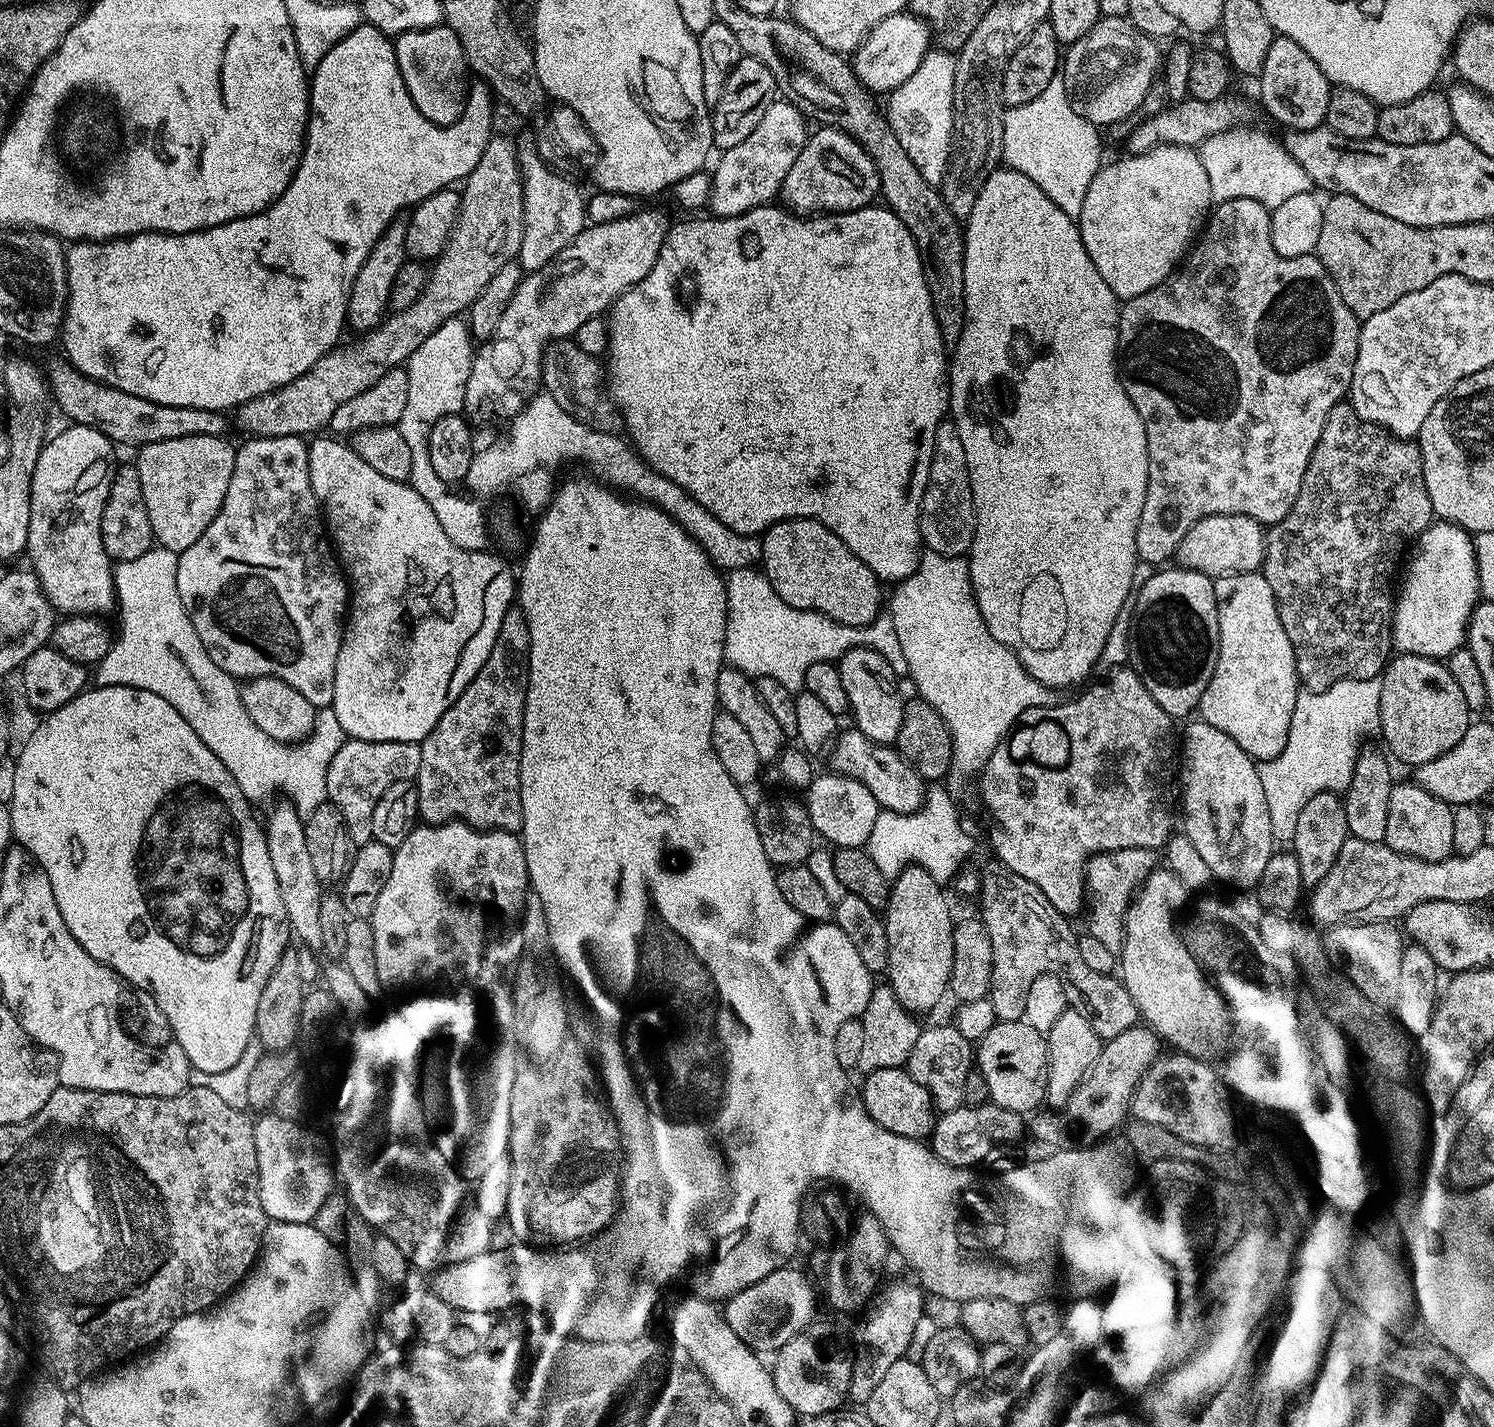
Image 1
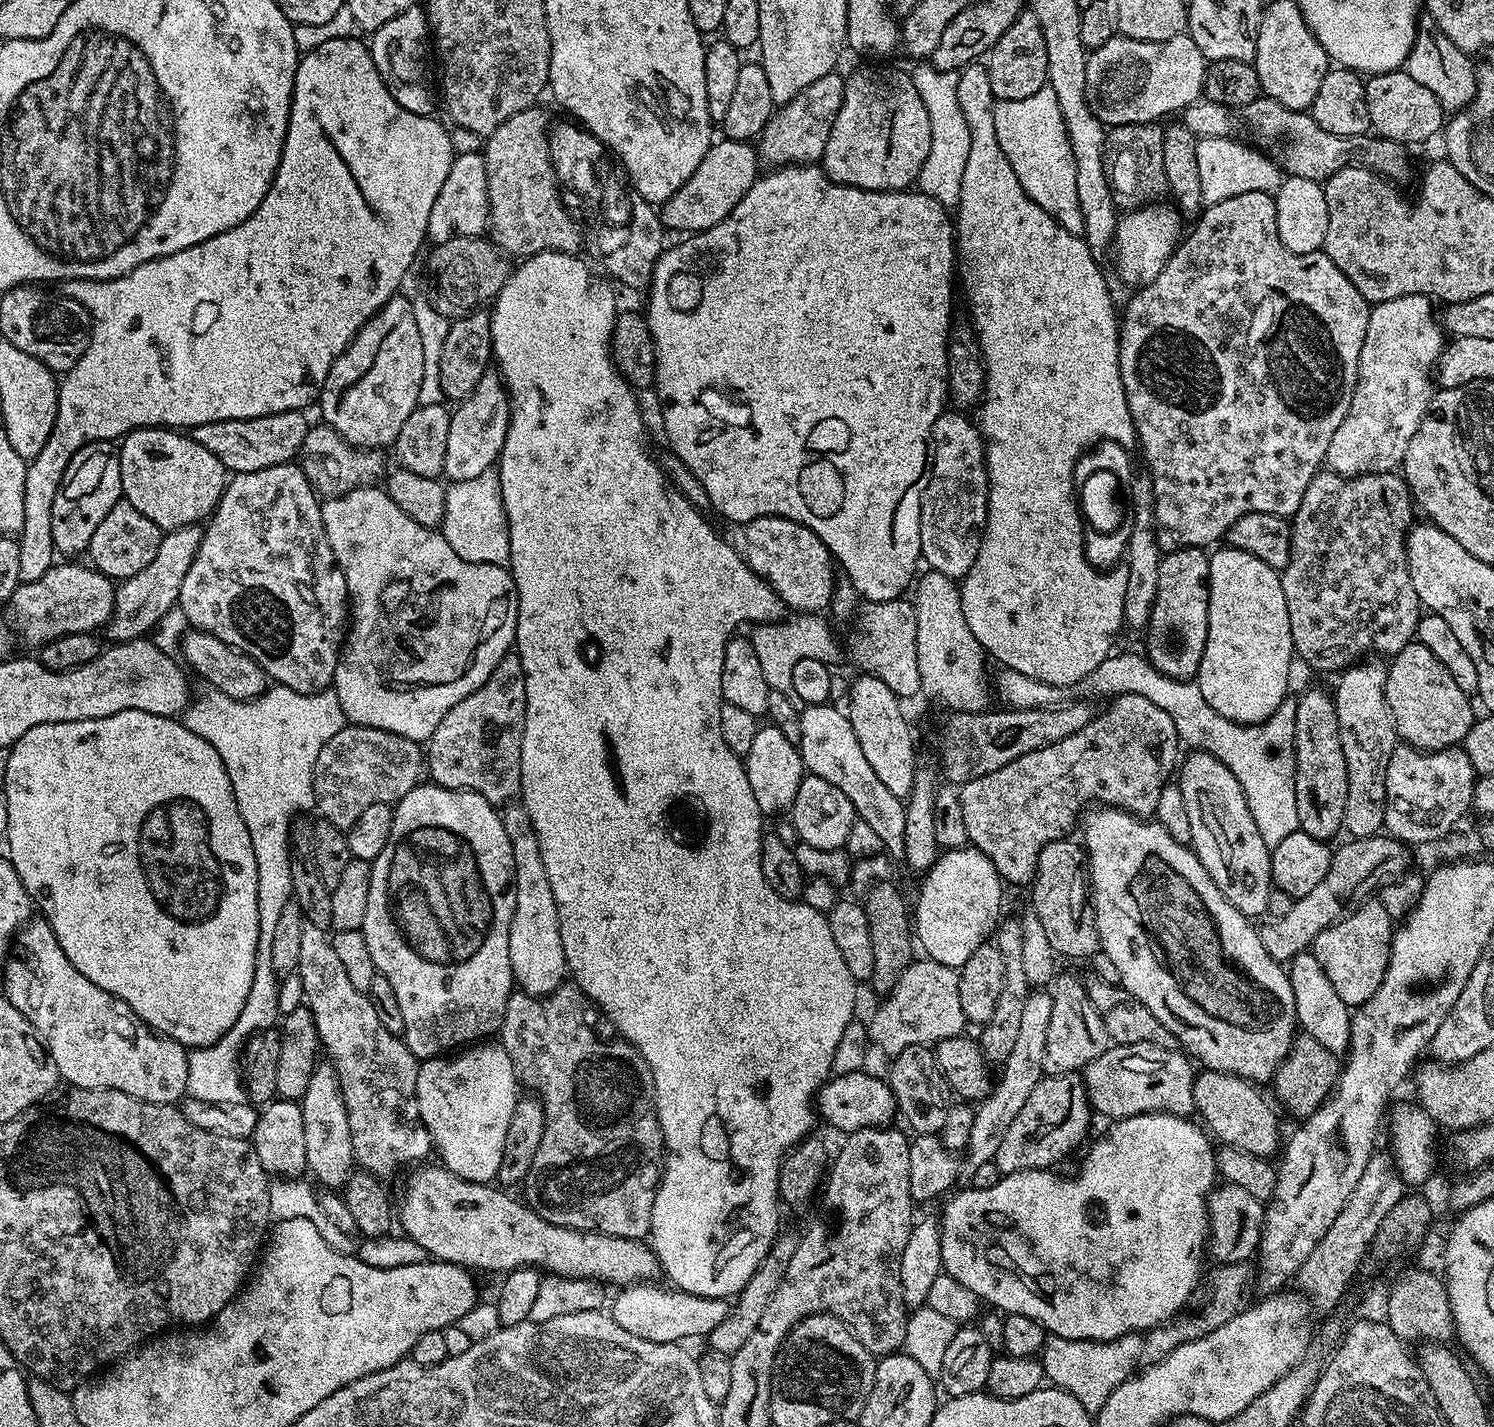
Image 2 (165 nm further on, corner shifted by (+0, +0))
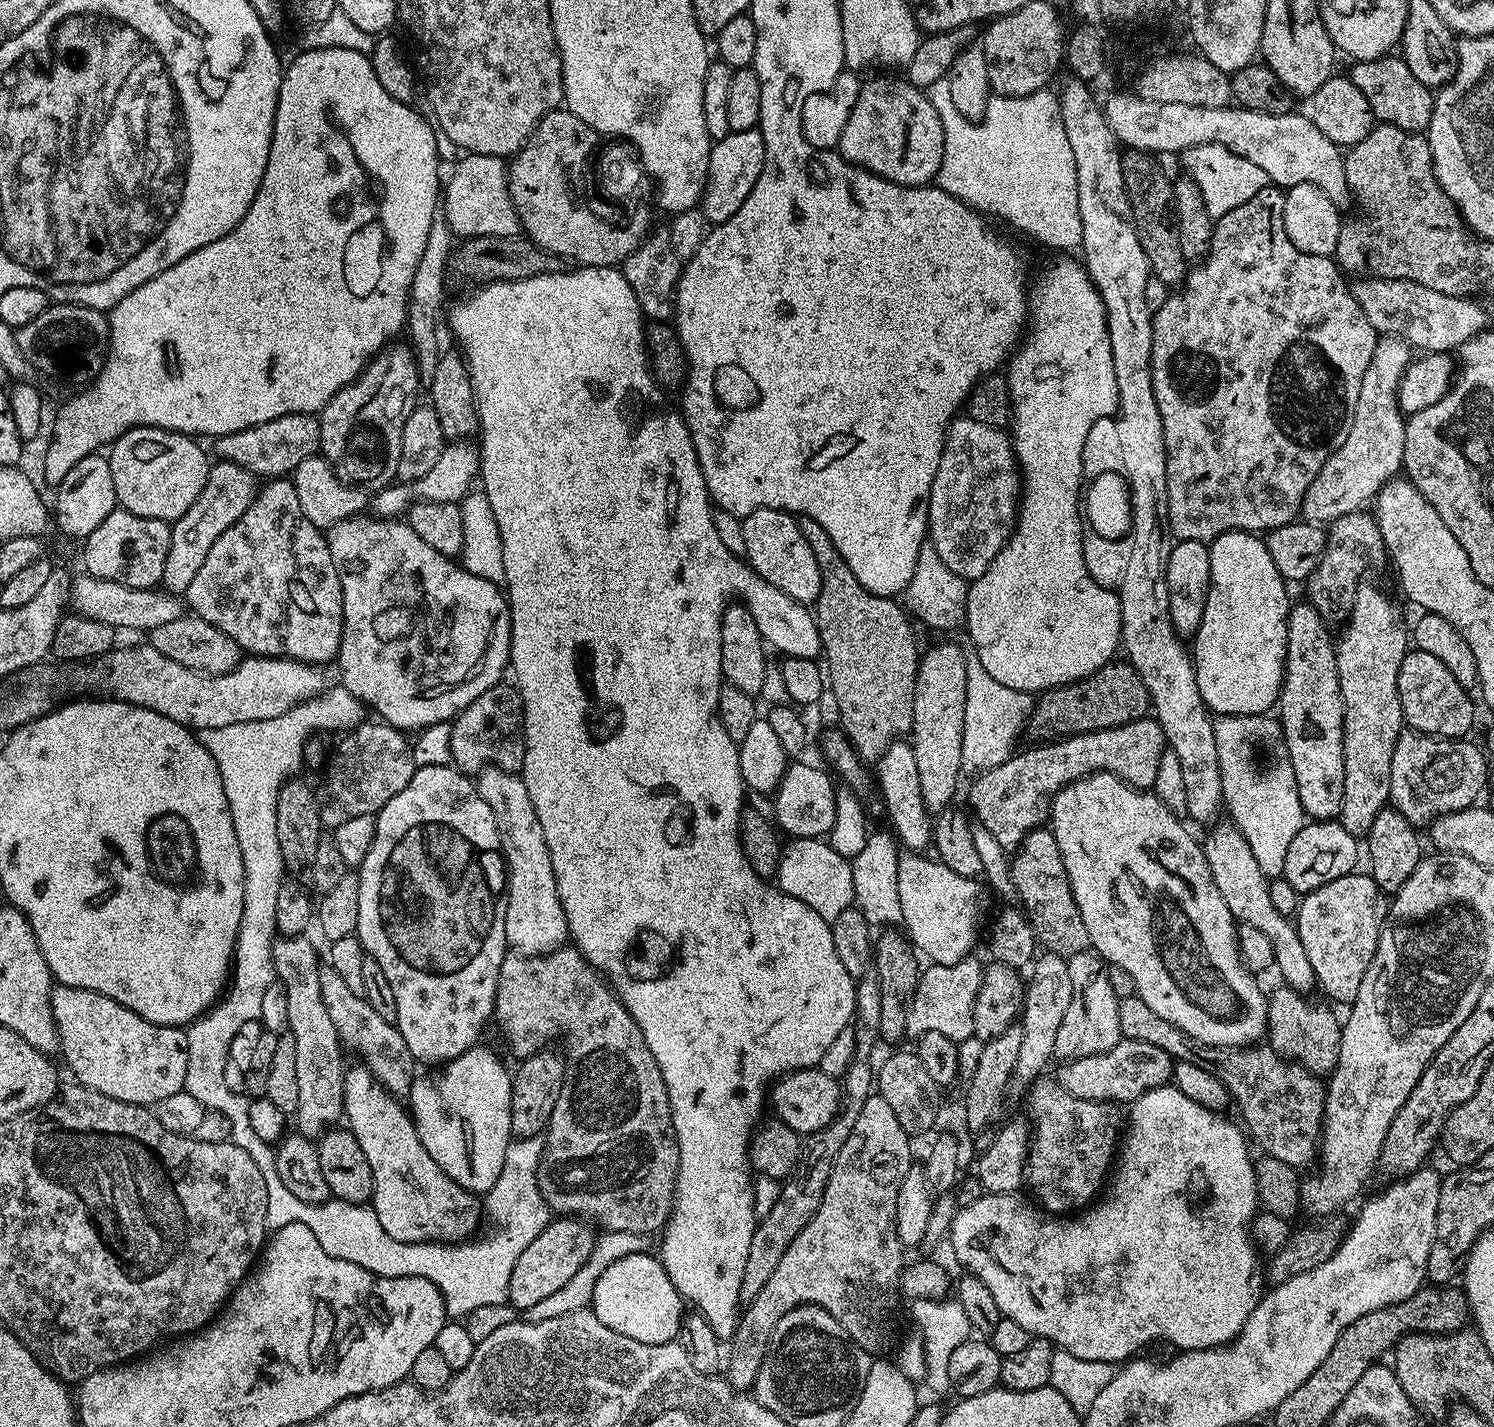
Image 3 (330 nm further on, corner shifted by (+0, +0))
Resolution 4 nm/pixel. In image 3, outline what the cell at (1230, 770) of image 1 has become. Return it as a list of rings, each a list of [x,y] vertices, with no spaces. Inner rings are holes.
[[[1226,824],[1220,828],[1216,828],[1208,836],[1208,841],[1203,841],[1204,856],[1208,859],[1210,866],[1210,874],[1214,878],[1214,886],[1218,886],[1218,894],[1222,894],[1222,899],[1226,901],[1226,906],[1230,910],[1232,919],[1240,924],[1249,924],[1258,930],[1262,930],[1262,934],[1266,934],[1266,938],[1270,942],[1270,946],[1274,950],[1274,968],[1280,971],[1280,976],[1285,985],[1294,988],[1299,992],[1307,993],[1317,987],[1316,974],[1314,966],[1310,966],[1310,958],[1306,958],[1306,949],[1302,947],[1302,938],[1298,938],[1296,933],[1296,925],[1289,917],[1278,914],[1277,908],[1270,902],[1270,890],[1268,889],[1269,877],[1262,874],[1262,866],[1258,866],[1258,862],[1254,862],[1254,854],[1250,854],[1250,846],[1246,842],[1244,835],[1233,825]]]

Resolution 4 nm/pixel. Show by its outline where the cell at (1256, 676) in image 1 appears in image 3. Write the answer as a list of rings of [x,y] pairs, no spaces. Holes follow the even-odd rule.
[[[1227,532],[1211,541],[1208,553],[1210,586],[1206,610],[1190,644],[1192,663],[1196,666],[1198,690],[1208,711],[1216,716],[1263,716],[1277,707],[1280,687],[1284,685],[1289,585],[1278,574],[1278,566],[1274,566],[1274,558],[1268,545],[1259,535],[1250,532]]]

